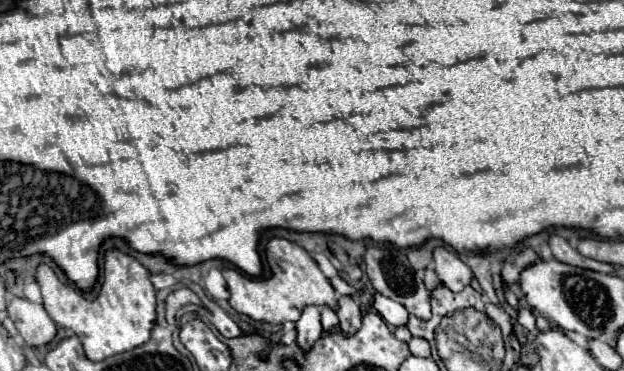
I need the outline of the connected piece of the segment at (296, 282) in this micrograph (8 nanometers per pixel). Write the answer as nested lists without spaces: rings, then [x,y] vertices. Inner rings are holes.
[[[271,238],[267,244],[267,262],[273,270],[273,276],[269,280],[257,280],[251,276],[245,276],[235,270],[223,270],[223,276],[229,286],[229,304],[239,312],[245,314],[257,322],[267,324],[283,324],[287,320],[297,322],[305,306],[329,306],[333,312],[337,312],[337,296],[331,286],[331,282],[325,278],[325,274],[319,270],[317,262],[299,248],[297,244],[291,244],[283,238]]]

